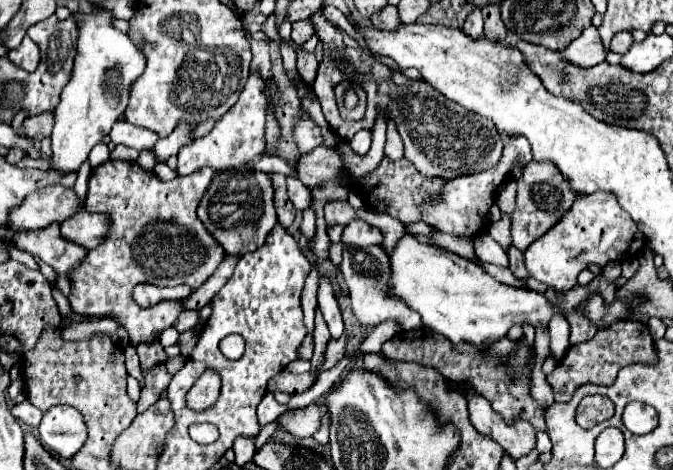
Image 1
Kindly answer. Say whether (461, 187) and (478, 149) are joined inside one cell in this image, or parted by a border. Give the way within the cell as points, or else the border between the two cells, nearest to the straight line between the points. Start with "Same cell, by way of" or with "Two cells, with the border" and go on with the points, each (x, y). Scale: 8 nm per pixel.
Two cells, with the border (449, 181), (455, 180), (460, 176), (488, 171), (498, 166), (504, 151), (503, 139)

